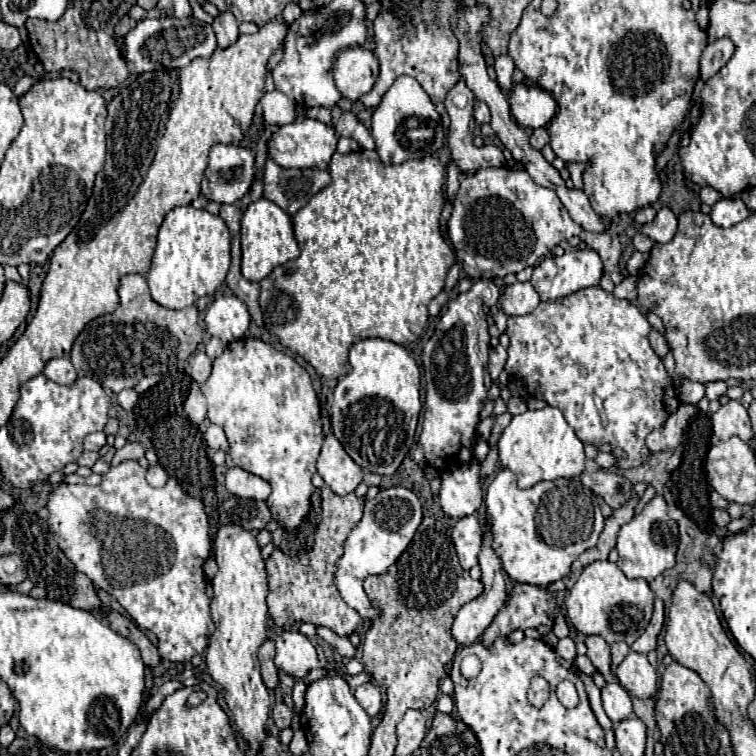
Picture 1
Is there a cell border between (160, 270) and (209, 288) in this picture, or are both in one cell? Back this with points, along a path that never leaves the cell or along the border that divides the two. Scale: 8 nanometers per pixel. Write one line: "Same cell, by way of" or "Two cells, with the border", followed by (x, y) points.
Same cell, by way of (166, 269), (186, 282), (194, 275), (198, 264)

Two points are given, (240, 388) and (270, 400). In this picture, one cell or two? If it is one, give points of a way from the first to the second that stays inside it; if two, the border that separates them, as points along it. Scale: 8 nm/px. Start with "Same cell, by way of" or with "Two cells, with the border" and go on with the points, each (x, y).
Same cell, by way of (254, 398)

